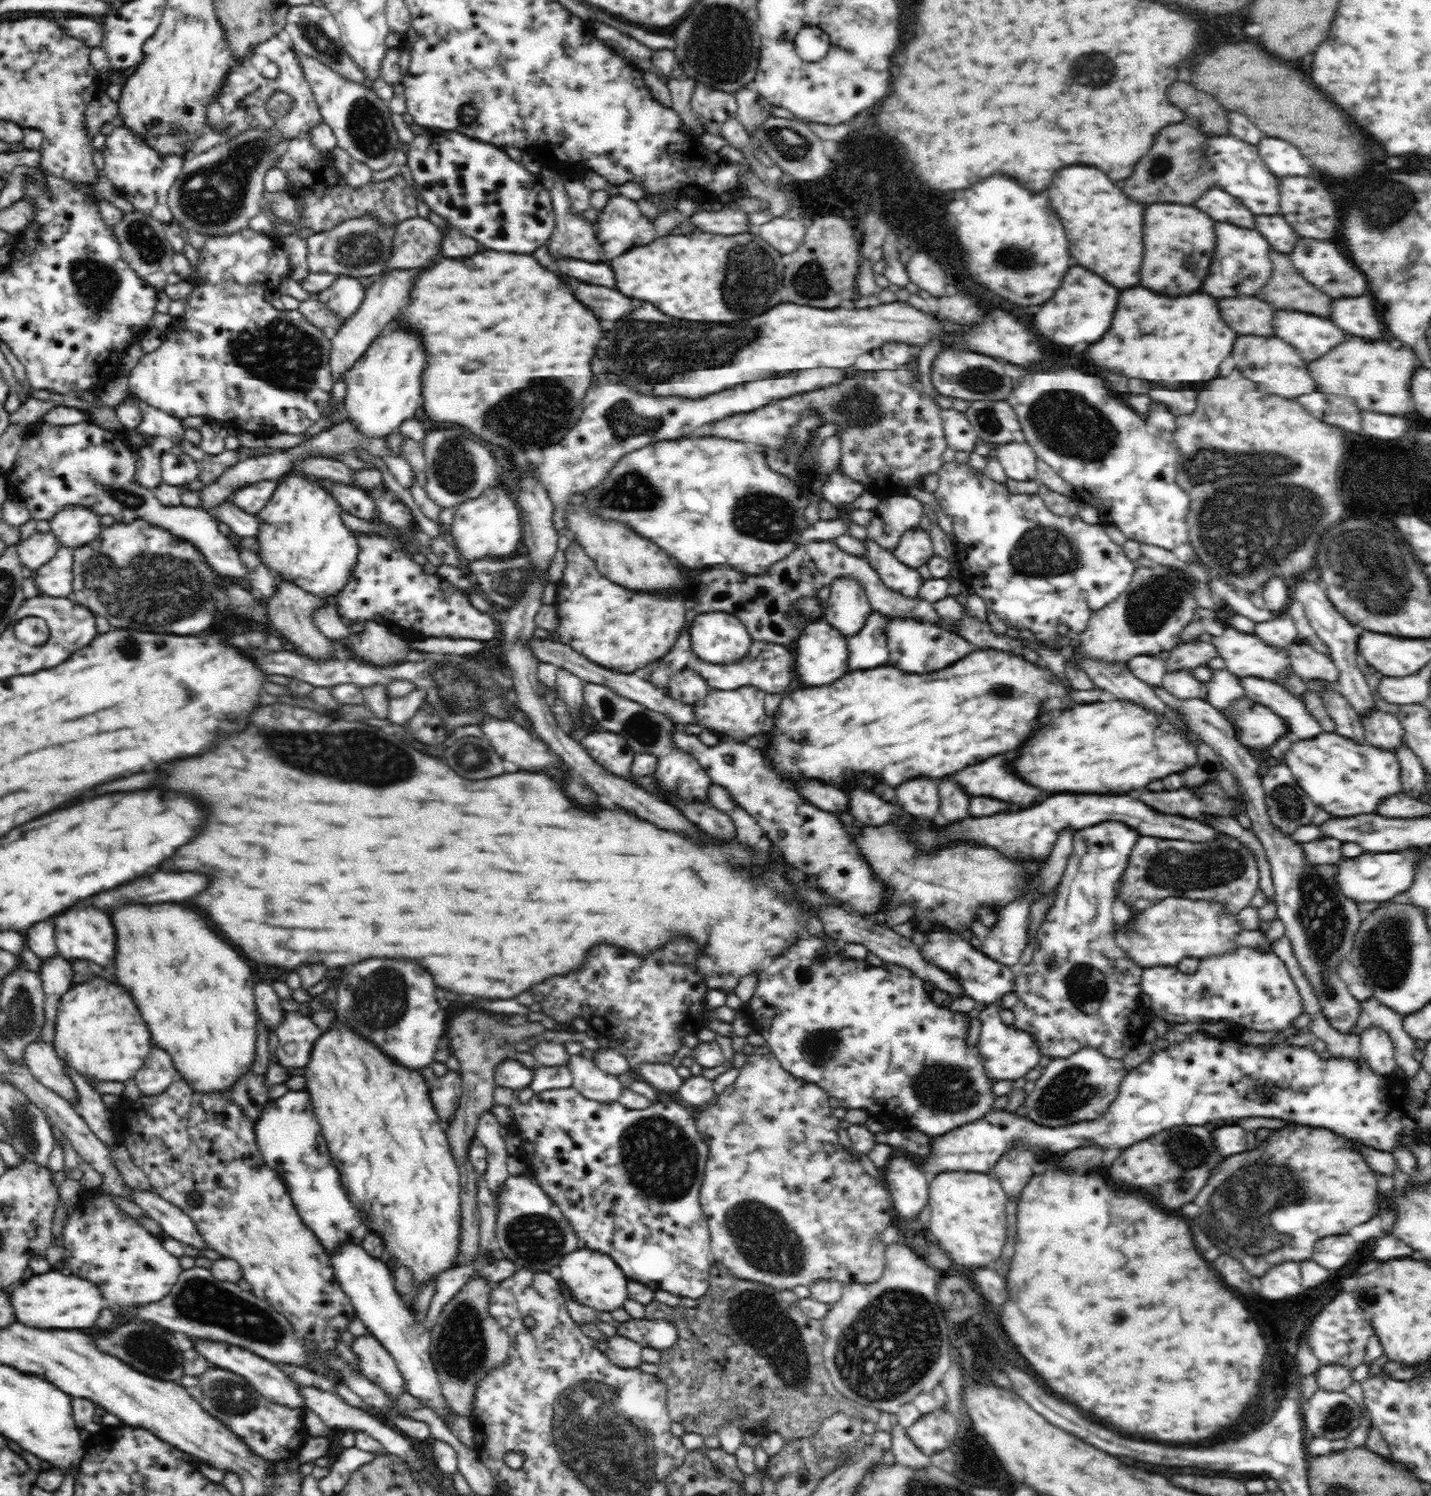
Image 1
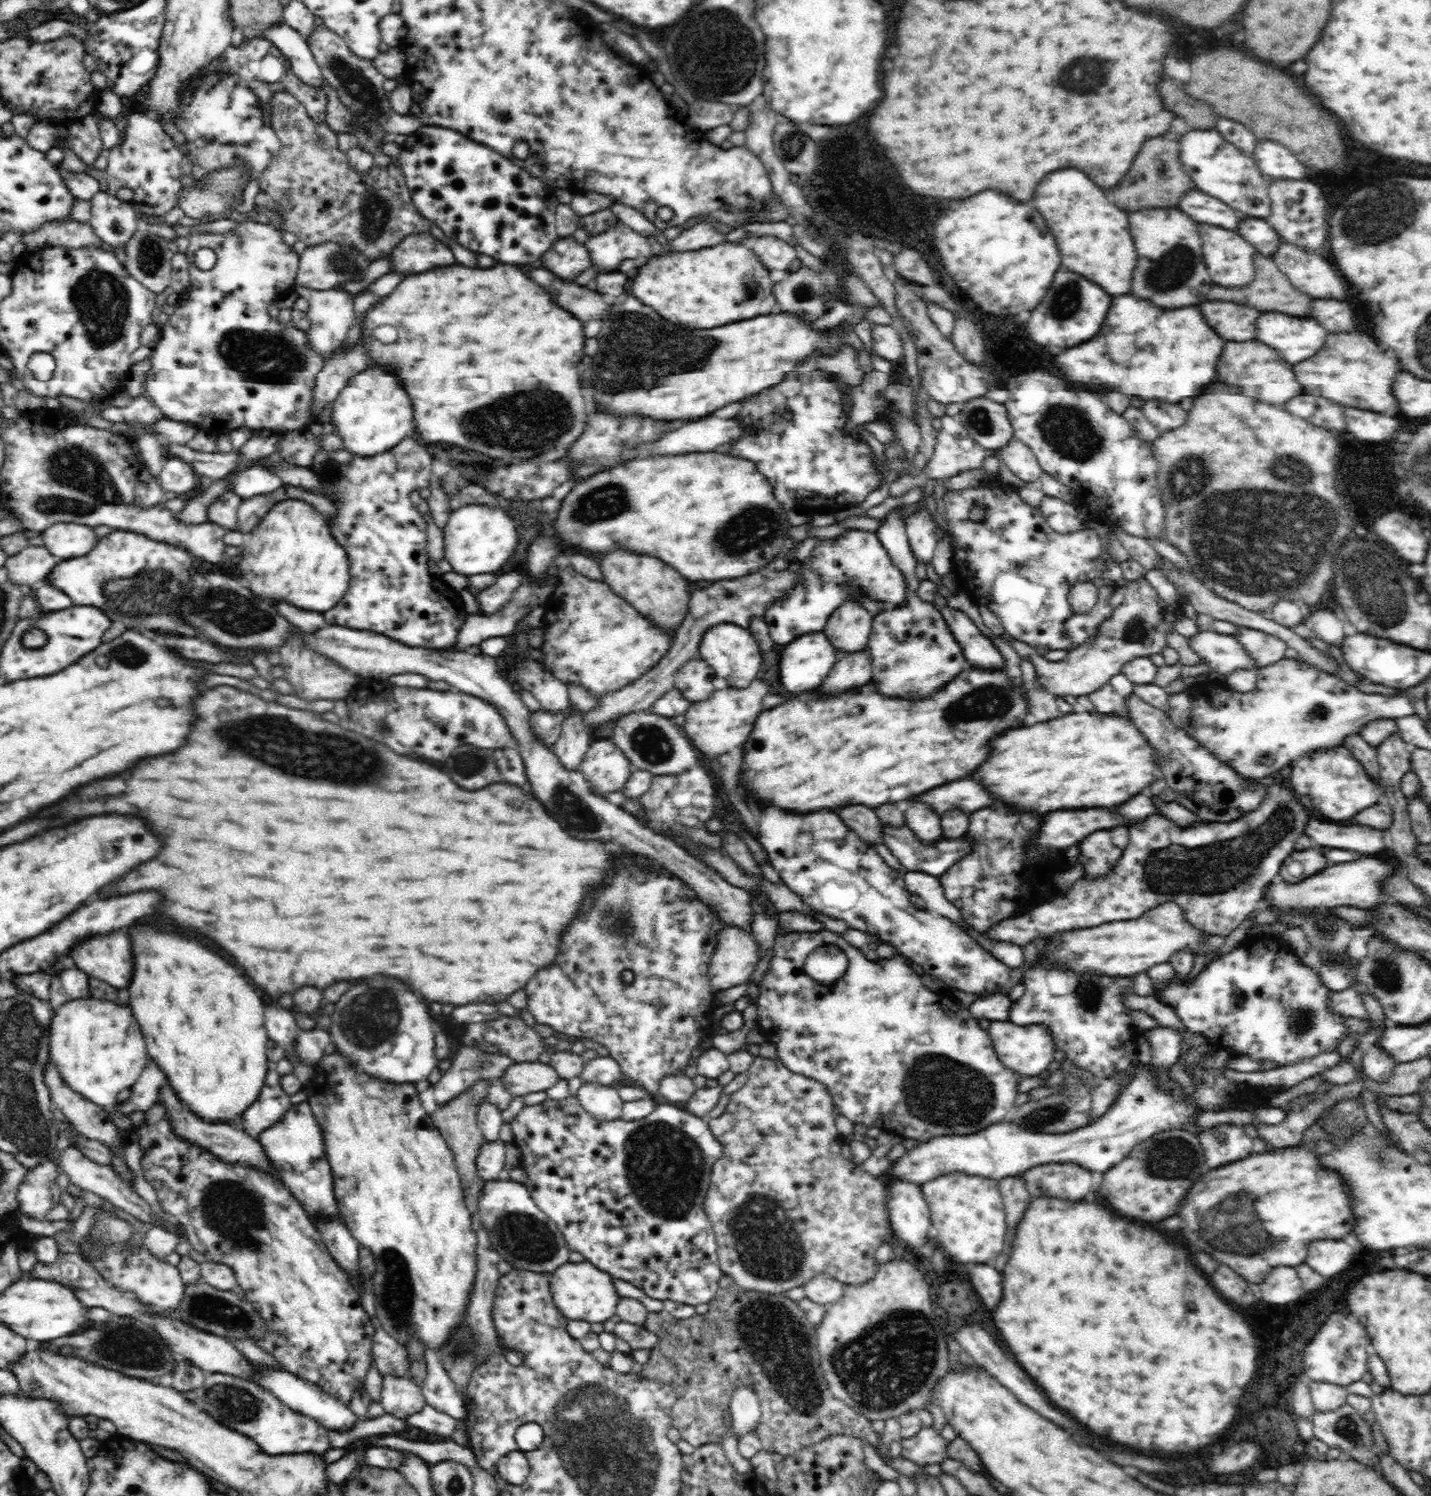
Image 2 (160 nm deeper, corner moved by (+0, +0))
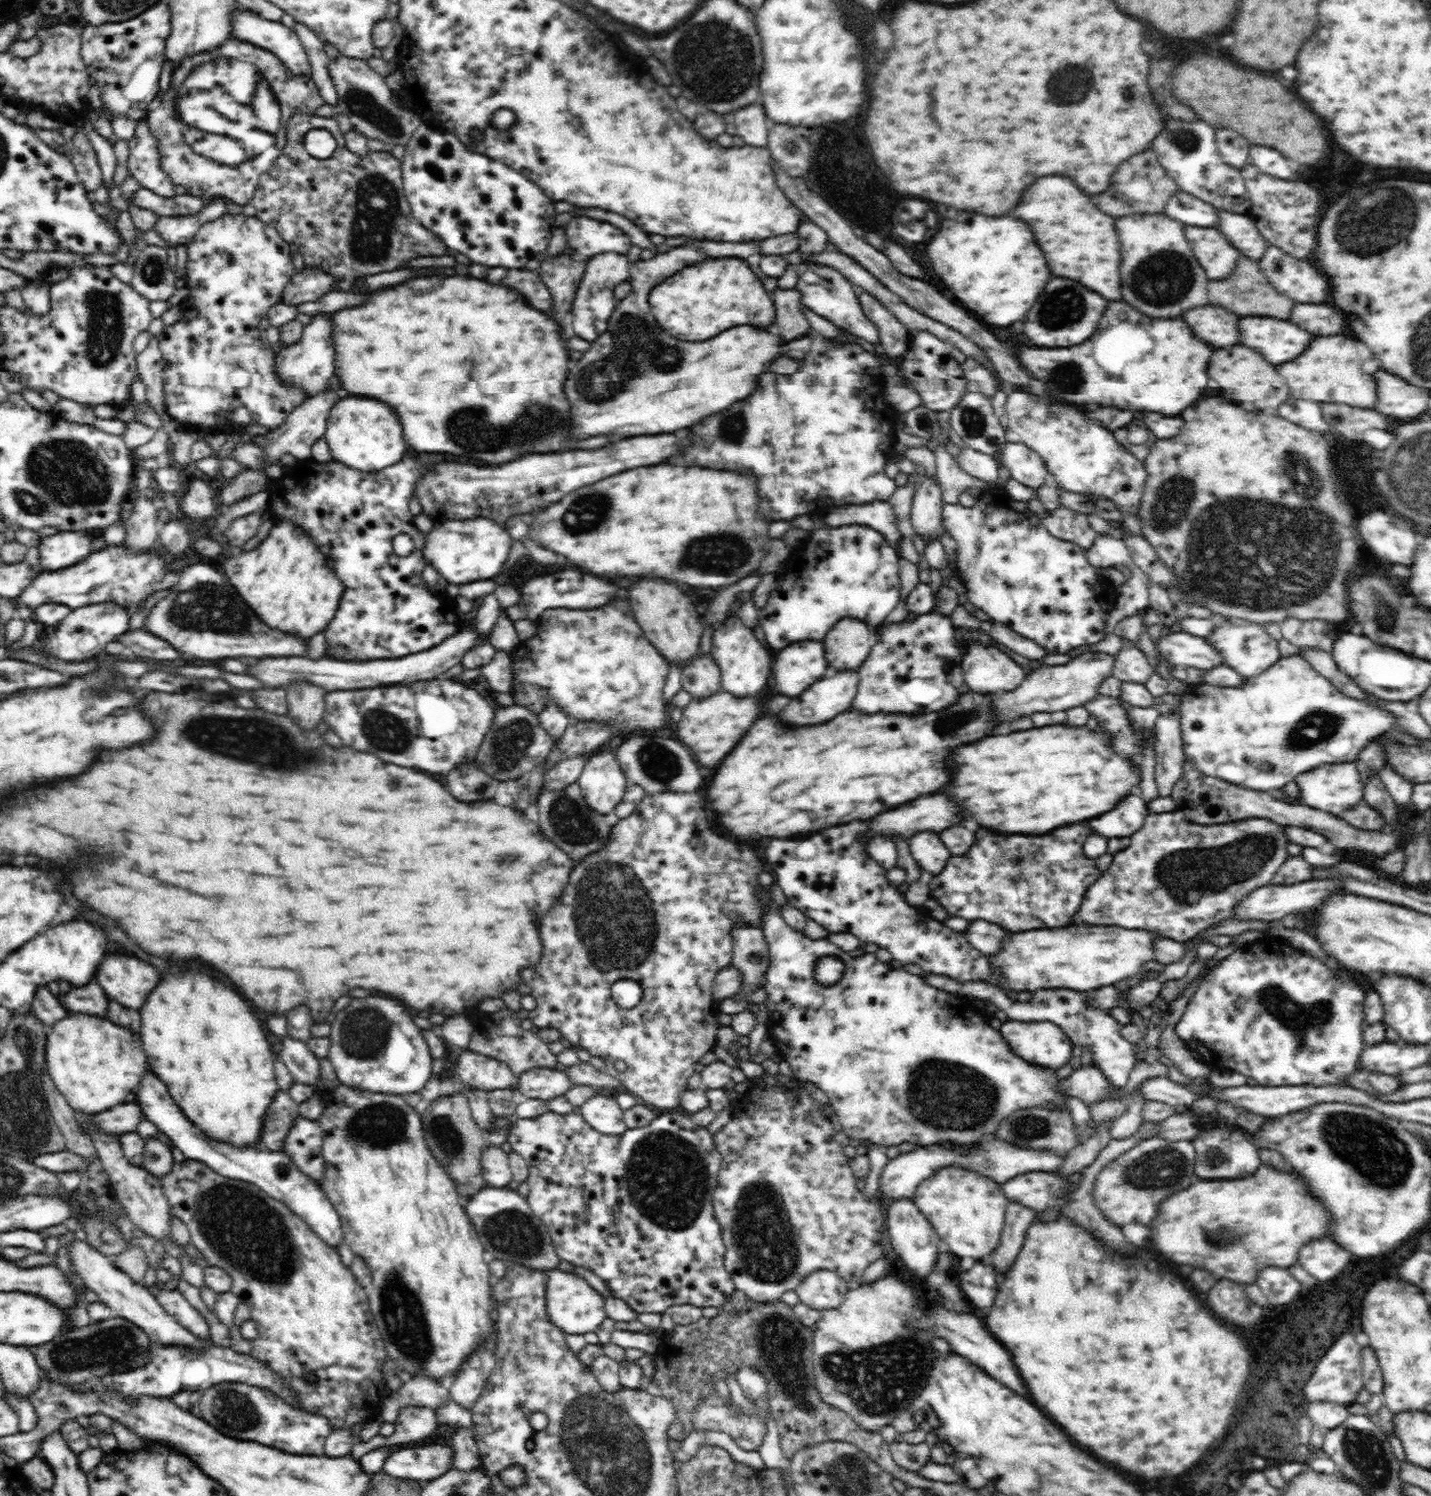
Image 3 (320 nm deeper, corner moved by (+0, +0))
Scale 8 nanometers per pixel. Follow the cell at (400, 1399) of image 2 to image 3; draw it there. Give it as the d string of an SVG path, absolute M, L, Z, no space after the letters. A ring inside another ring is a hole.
M415 1406L404 1407L399 1412L394 1432L390 1436L376 1435L368 1443L358 1441L352 1445L350 1454L354 1459L360 1460L366 1453L384 1446L404 1447L408 1444L418 1444L434 1436L434 1432L440 1424L436 1412L432 1409Z

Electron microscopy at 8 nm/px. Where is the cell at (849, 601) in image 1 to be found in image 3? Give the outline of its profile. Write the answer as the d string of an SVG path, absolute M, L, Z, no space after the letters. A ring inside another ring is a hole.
M845 617L824 638L827 662L834 672L859 672L877 642L876 635L864 621Z

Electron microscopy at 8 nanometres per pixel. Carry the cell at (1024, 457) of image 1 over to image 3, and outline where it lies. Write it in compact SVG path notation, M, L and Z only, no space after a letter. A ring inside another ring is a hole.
M1009 438L999 454L1002 455L1001 464L1010 471L1012 479L1031 489L1038 489L1045 484L1049 476L1045 462L1024 443Z

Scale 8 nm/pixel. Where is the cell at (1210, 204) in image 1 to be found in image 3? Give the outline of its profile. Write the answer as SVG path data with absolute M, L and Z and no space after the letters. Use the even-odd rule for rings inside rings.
M1177 191L1163 210L1172 220L1185 226L1214 227L1219 224L1218 209L1190 194Z

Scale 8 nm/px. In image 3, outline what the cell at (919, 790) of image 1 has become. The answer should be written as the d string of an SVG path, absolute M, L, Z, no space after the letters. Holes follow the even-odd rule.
M920 832L910 838L910 854L916 864L931 876L938 876L952 859L948 858L950 852L934 832Z

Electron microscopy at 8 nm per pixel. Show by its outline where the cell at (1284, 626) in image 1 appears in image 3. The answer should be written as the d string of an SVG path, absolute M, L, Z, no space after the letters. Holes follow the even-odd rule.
M1222 622L1205 640L1218 649L1224 665L1238 672L1246 681L1265 672L1272 667L1276 660L1280 660L1280 651L1278 650L1278 641L1276 641L1266 628L1258 624L1232 624L1232 622Z

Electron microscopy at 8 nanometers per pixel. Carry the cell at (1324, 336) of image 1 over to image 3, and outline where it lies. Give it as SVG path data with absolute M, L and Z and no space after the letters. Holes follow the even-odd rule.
M1244 318L1240 328L1244 328L1244 332L1240 332L1240 344L1256 348L1256 352L1272 364L1282 364L1300 356L1314 338L1312 332L1276 318Z

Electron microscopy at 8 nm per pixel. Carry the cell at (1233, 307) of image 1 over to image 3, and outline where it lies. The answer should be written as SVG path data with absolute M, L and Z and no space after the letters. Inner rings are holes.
M1202 306L1202 308L1194 308L1192 312L1184 312L1184 320L1192 324L1192 332L1196 332L1200 340L1212 344L1214 348L1238 344L1240 316L1232 312L1226 312L1216 306Z

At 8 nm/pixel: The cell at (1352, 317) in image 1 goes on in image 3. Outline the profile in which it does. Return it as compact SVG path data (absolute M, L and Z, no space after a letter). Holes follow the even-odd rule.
M1296 304L1290 320L1296 320L1308 332L1316 332L1316 336L1334 336L1346 326L1340 310L1326 304Z

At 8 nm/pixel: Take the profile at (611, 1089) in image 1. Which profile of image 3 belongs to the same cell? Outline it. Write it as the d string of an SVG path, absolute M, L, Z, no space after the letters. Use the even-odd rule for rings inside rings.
M596 1095L585 1102L581 1111L584 1121L598 1132L618 1136L629 1130L624 1123L624 1111L614 1097Z

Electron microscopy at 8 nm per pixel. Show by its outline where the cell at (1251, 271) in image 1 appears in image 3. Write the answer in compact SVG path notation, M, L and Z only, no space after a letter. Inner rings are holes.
M1186 226L1188 244L1209 280L1226 279L1235 270L1240 251L1214 227Z

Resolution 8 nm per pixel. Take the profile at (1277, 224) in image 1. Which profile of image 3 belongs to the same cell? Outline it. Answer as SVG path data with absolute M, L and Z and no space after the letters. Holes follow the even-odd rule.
M1219 209L1218 215L1219 224L1214 228L1219 229L1239 249L1240 254L1255 261L1264 256L1269 247L1268 241L1260 235L1255 221L1250 216L1231 213L1224 209Z

